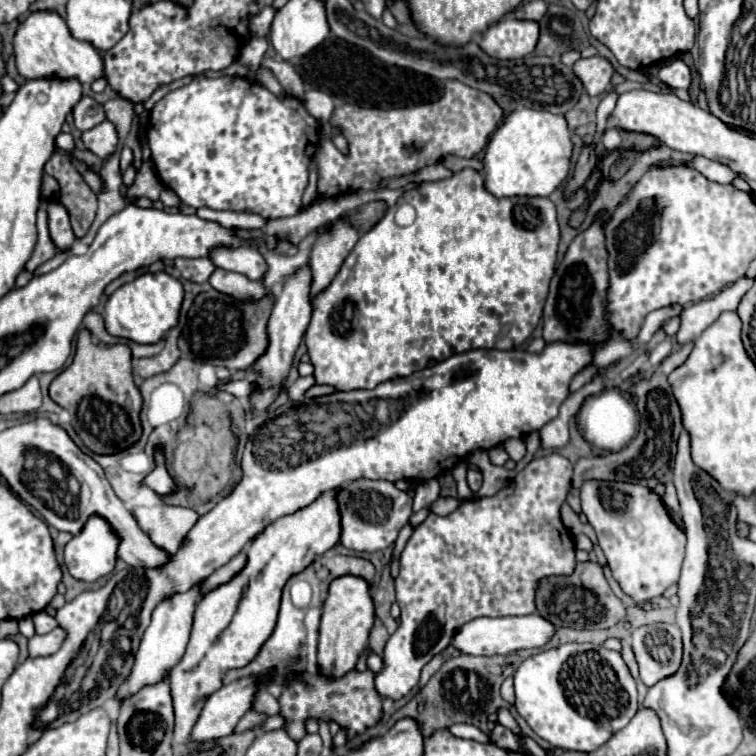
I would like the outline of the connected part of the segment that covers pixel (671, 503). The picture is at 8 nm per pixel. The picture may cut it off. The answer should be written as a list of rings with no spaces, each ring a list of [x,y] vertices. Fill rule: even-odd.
[[[667,482],[665,486],[667,486],[667,492],[665,492],[663,502],[671,512],[675,512],[675,510],[679,510],[679,500],[677,500],[677,494],[675,494],[675,486],[673,486],[673,482]]]

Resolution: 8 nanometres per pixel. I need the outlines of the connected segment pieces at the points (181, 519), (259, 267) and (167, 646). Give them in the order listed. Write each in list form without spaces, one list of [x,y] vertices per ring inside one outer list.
[[[169,504],[135,508],[133,516],[139,528],[151,538],[151,542],[157,548],[165,550],[167,554],[179,548],[179,540],[183,540],[187,528],[191,528],[191,524],[195,524],[195,520],[199,518],[199,514],[191,508],[169,506]]]
[[[217,246],[209,252],[209,258],[215,266],[245,274],[251,280],[261,280],[267,272],[265,258],[251,246]]]
[[[195,586],[189,592],[173,596],[171,600],[165,600],[163,604],[159,604],[159,608],[155,608],[151,624],[145,630],[141,646],[139,646],[139,650],[135,654],[135,666],[133,666],[129,678],[127,678],[127,690],[125,690],[125,694],[117,694],[119,704],[123,700],[131,698],[133,694],[137,694],[141,688],[167,680],[171,668],[181,660],[181,656],[183,656],[183,652],[187,648],[187,640],[189,640],[191,626],[193,626],[197,596],[199,596],[199,588]]]

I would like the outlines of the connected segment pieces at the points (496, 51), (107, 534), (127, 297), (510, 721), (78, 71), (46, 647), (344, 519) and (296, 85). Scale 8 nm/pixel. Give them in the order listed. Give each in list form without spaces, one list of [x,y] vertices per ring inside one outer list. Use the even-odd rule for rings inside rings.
[[[503,18],[481,34],[479,46],[489,56],[495,56],[499,60],[513,60],[531,54],[537,44],[537,38],[539,38],[537,22]]]
[[[91,516],[83,532],[67,542],[65,566],[73,578],[95,582],[115,568],[117,546],[119,538],[111,532],[111,526],[103,518]]]
[[[167,272],[141,274],[133,282],[121,286],[105,304],[105,326],[109,334],[137,344],[157,344],[179,322],[183,302],[183,286]]]
[[[501,708],[501,710],[499,710],[499,722],[501,722],[503,726],[507,726],[509,730],[513,730],[513,732],[519,736],[519,742],[521,742],[521,744],[525,742],[525,738],[523,738],[523,732],[521,732],[519,724],[515,722],[515,718],[509,714],[509,710],[505,710],[505,708]]]
[[[33,12],[25,22],[19,24],[15,34],[15,60],[17,70],[27,80],[37,78],[77,78],[83,86],[91,86],[95,80],[103,78],[103,60],[99,52],[81,40],[75,40],[65,24],[65,20],[55,12]]]
[[[55,628],[53,632],[43,634],[43,636],[33,636],[29,640],[29,656],[37,658],[37,656],[55,654],[59,650],[61,642],[63,642],[63,630],[61,628]]]
[[[355,480],[339,492],[339,510],[341,510],[341,544],[359,550],[383,550],[397,540],[399,530],[409,522],[413,514],[411,502],[413,498],[407,492],[395,488],[393,482],[387,480]]]
[[[265,58],[261,64],[269,70],[273,70],[273,74],[281,82],[285,94],[295,96],[295,98],[303,98],[303,80],[301,80],[299,72],[289,62],[275,60],[275,58]]]

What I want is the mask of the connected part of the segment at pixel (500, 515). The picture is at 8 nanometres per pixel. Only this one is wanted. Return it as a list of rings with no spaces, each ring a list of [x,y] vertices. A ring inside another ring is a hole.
[[[535,456],[515,478],[495,496],[465,500],[449,516],[429,514],[407,540],[401,556],[401,570],[395,580],[401,624],[389,638],[383,654],[385,668],[377,674],[375,686],[381,696],[399,700],[417,686],[421,668],[445,648],[451,646],[457,630],[479,616],[515,616],[535,612],[537,584],[545,576],[569,576],[575,570],[573,534],[563,526],[559,508],[571,488],[573,464],[559,456]]]

